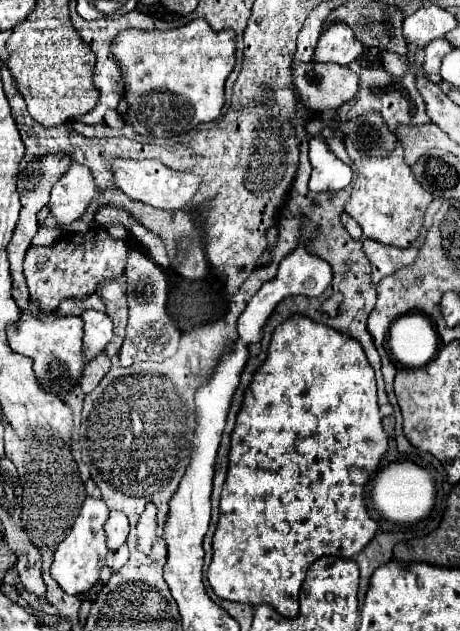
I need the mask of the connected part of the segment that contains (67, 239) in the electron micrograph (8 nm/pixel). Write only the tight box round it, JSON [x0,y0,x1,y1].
[23,228,127,312]

